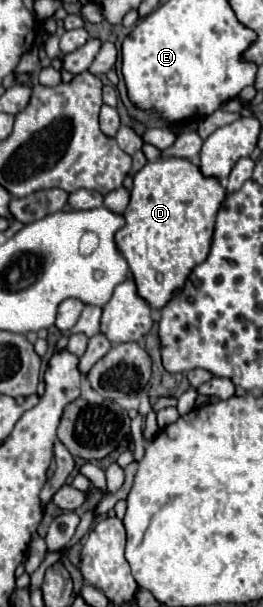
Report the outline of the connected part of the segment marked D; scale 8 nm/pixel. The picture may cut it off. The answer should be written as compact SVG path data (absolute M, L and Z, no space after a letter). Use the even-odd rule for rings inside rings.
M164 158L156 162L146 162L142 170L134 174L134 184L130 192L130 204L124 212L126 224L116 232L116 246L124 254L138 294L152 306L162 310L172 298L176 288L182 288L190 270L206 260L210 252L210 240L214 234L214 220L222 200L226 198L226 188L218 178L206 178L198 166L184 158Z

